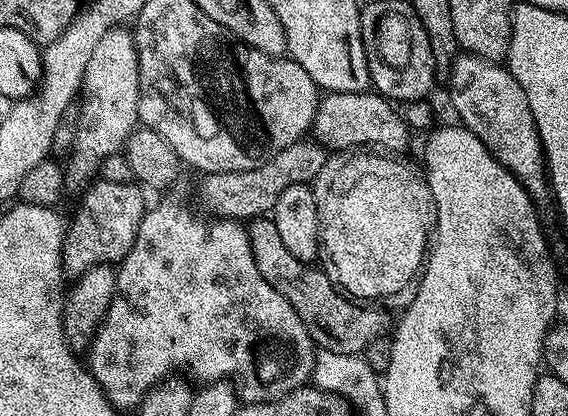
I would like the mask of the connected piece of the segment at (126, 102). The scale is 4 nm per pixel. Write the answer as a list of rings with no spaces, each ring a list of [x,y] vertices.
[[[130,27],[111,28],[109,34],[104,34],[101,42],[97,42],[85,66],[83,87],[77,105],[79,121],[75,143],[65,164],[65,180],[68,185],[86,185],[98,173],[99,163],[106,156],[116,155],[139,124],[137,46]]]

